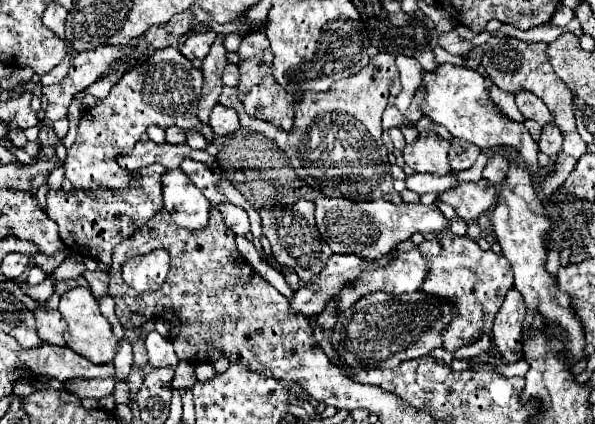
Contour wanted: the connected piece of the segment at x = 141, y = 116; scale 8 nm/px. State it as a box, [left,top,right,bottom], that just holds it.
[64,47,216,191]

